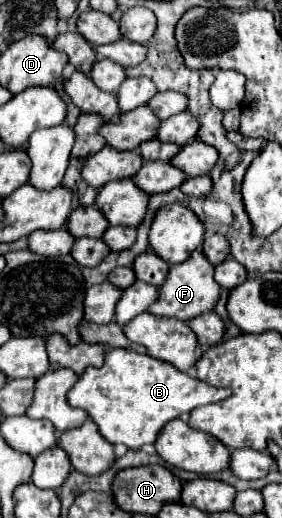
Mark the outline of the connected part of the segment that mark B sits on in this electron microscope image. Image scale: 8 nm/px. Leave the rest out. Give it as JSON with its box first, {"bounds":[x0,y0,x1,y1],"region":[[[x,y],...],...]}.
{"bounds":[68,349,232,449],"region":[[[108,349],[104,365],[88,367],[70,389],[68,403],[86,409],[110,443],[124,443],[130,449],[140,449],[144,443],[154,443],[168,421],[176,417],[186,419],[192,409],[218,403],[230,395],[232,389],[208,385],[166,361],[126,349]]]}

